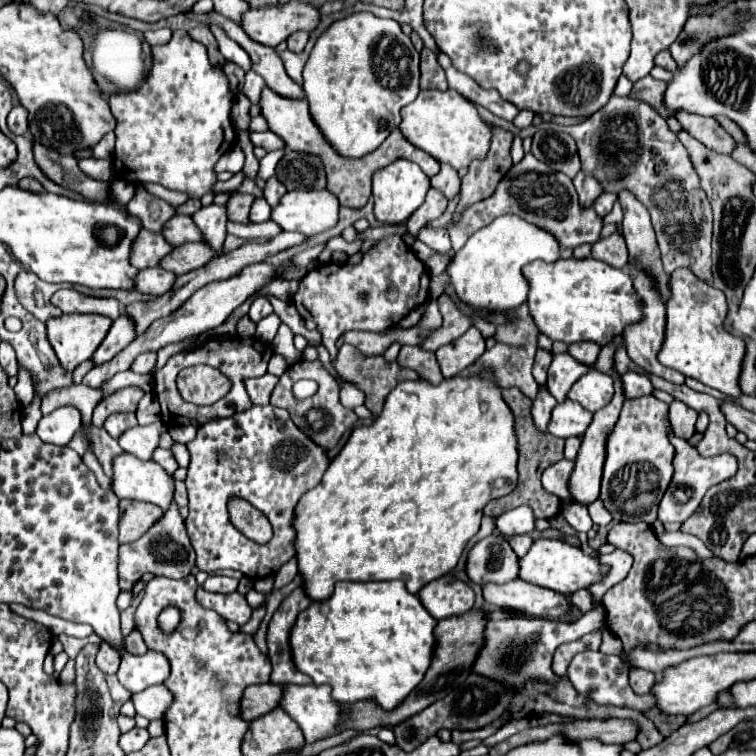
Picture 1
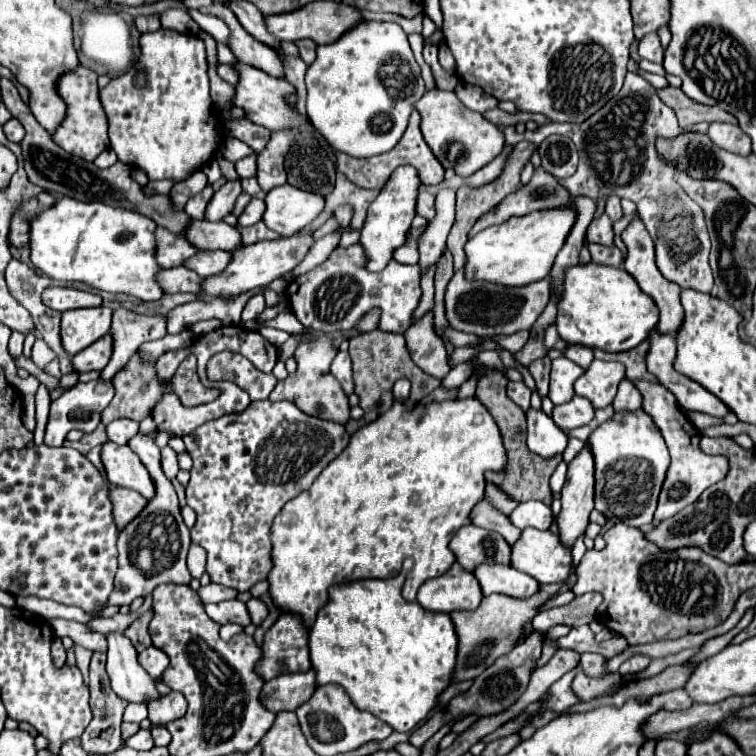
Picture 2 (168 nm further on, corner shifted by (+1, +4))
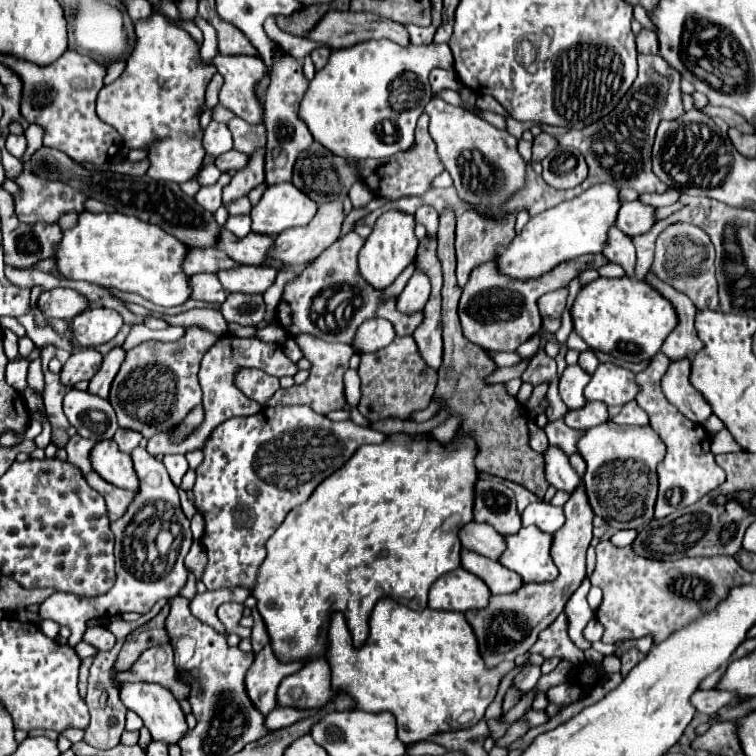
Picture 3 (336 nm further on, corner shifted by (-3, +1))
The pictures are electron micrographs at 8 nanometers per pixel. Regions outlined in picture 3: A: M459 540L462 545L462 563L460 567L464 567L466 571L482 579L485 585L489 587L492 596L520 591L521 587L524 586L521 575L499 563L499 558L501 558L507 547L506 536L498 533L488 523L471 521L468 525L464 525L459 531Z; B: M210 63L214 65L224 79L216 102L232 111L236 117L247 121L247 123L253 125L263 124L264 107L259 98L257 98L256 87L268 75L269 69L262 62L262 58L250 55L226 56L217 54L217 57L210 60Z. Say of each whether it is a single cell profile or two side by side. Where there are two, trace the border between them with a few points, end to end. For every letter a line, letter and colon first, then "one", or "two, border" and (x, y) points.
A: two, border (462, 549), (471, 550), (498, 562)
B: one

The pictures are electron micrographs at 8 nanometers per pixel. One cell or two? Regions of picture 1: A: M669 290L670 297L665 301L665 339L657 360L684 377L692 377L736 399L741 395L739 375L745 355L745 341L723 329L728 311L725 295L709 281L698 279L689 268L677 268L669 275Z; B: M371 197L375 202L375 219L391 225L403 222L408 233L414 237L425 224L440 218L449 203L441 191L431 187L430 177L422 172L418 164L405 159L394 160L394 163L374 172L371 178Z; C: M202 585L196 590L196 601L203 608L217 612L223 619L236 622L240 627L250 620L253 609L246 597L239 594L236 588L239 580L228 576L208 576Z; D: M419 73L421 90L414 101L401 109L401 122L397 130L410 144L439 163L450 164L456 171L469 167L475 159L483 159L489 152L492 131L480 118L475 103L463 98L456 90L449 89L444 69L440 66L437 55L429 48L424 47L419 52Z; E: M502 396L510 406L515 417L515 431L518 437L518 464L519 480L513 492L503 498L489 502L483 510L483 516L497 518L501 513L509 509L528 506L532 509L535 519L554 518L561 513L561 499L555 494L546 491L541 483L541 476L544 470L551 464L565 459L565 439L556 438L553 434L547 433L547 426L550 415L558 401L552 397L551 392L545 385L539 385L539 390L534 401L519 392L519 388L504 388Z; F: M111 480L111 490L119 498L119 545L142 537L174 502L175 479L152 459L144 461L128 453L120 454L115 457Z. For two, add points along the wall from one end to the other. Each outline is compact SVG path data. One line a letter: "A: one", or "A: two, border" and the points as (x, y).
A: one
B: two, border (431, 187), (426, 192), (421, 204), (405, 222)
C: two, border (200, 585), (208, 591), (218, 591), (224, 594), (235, 591)
D: two, border (421, 89), (435, 89), (448, 89)
E: two, border (533, 401), (530, 409), (533, 424), (539, 430), (546, 432)
F: two, border (119, 499), (127, 498), (148, 501), (157, 505), (163, 511)

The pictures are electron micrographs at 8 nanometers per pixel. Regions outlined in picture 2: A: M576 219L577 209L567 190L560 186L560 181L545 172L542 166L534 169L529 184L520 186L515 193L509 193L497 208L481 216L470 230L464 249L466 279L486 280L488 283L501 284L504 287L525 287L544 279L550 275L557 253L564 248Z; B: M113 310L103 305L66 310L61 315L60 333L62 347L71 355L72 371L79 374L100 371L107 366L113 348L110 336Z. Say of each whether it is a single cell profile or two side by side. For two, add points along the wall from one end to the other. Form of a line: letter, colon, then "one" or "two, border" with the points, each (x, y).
A: two, border (571, 200), (563, 206), (509, 216), (469, 238)
B: two, border (109, 334), (107, 333), (99, 337), (71, 356)

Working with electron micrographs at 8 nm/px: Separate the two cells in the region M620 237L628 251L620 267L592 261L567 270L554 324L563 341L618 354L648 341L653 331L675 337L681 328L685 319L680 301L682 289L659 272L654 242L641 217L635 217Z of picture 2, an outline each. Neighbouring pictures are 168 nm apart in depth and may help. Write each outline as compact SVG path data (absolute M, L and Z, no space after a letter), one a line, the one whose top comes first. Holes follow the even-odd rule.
M635 217L628 228L622 232L620 237L622 238L623 243L626 244L628 251L624 263L621 265L622 268L635 278L639 288L647 293L648 296L651 296L659 308L659 320L656 331L658 331L659 334L670 334L675 337L678 328L681 328L685 319L683 306L680 301L682 289L679 287L679 284L669 282L669 280L664 278L664 276L661 275L661 272L659 272L654 255L654 242L649 232L647 232L645 225L643 225L641 217Z
M576 264L565 275L564 291L554 324L560 339L618 354L648 341L659 320L659 308L629 272L616 266Z

